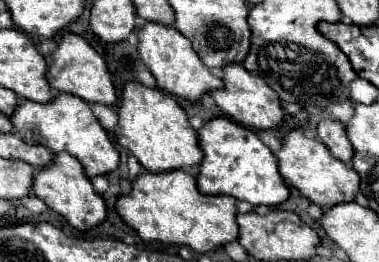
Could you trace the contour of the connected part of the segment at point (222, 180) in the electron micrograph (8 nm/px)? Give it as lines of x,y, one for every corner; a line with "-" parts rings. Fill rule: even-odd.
216,117
206,121
198,131
200,149
204,153
198,165
196,185
206,195
230,195
252,205
278,205
288,199
288,187
278,173
278,161
274,153
252,133
250,129
226,119

